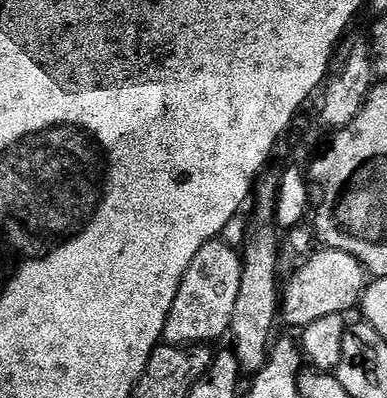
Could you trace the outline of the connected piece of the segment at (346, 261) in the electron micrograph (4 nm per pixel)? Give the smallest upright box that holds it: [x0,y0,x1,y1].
[279,249,367,329]

